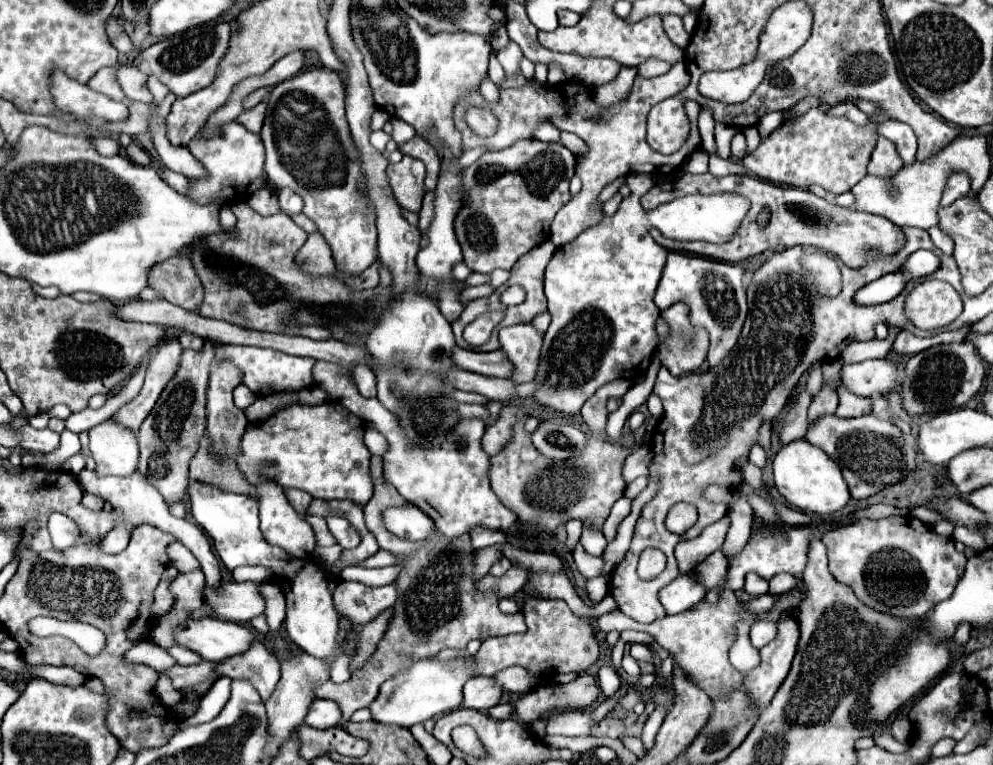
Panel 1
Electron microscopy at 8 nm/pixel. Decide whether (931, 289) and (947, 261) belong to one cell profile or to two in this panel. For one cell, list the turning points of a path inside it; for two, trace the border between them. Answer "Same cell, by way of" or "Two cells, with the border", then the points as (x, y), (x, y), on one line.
Two cells, with the border (927, 279), (938, 279), (950, 283), (956, 289), (956, 292), (960, 294), (961, 299), (965, 303)

